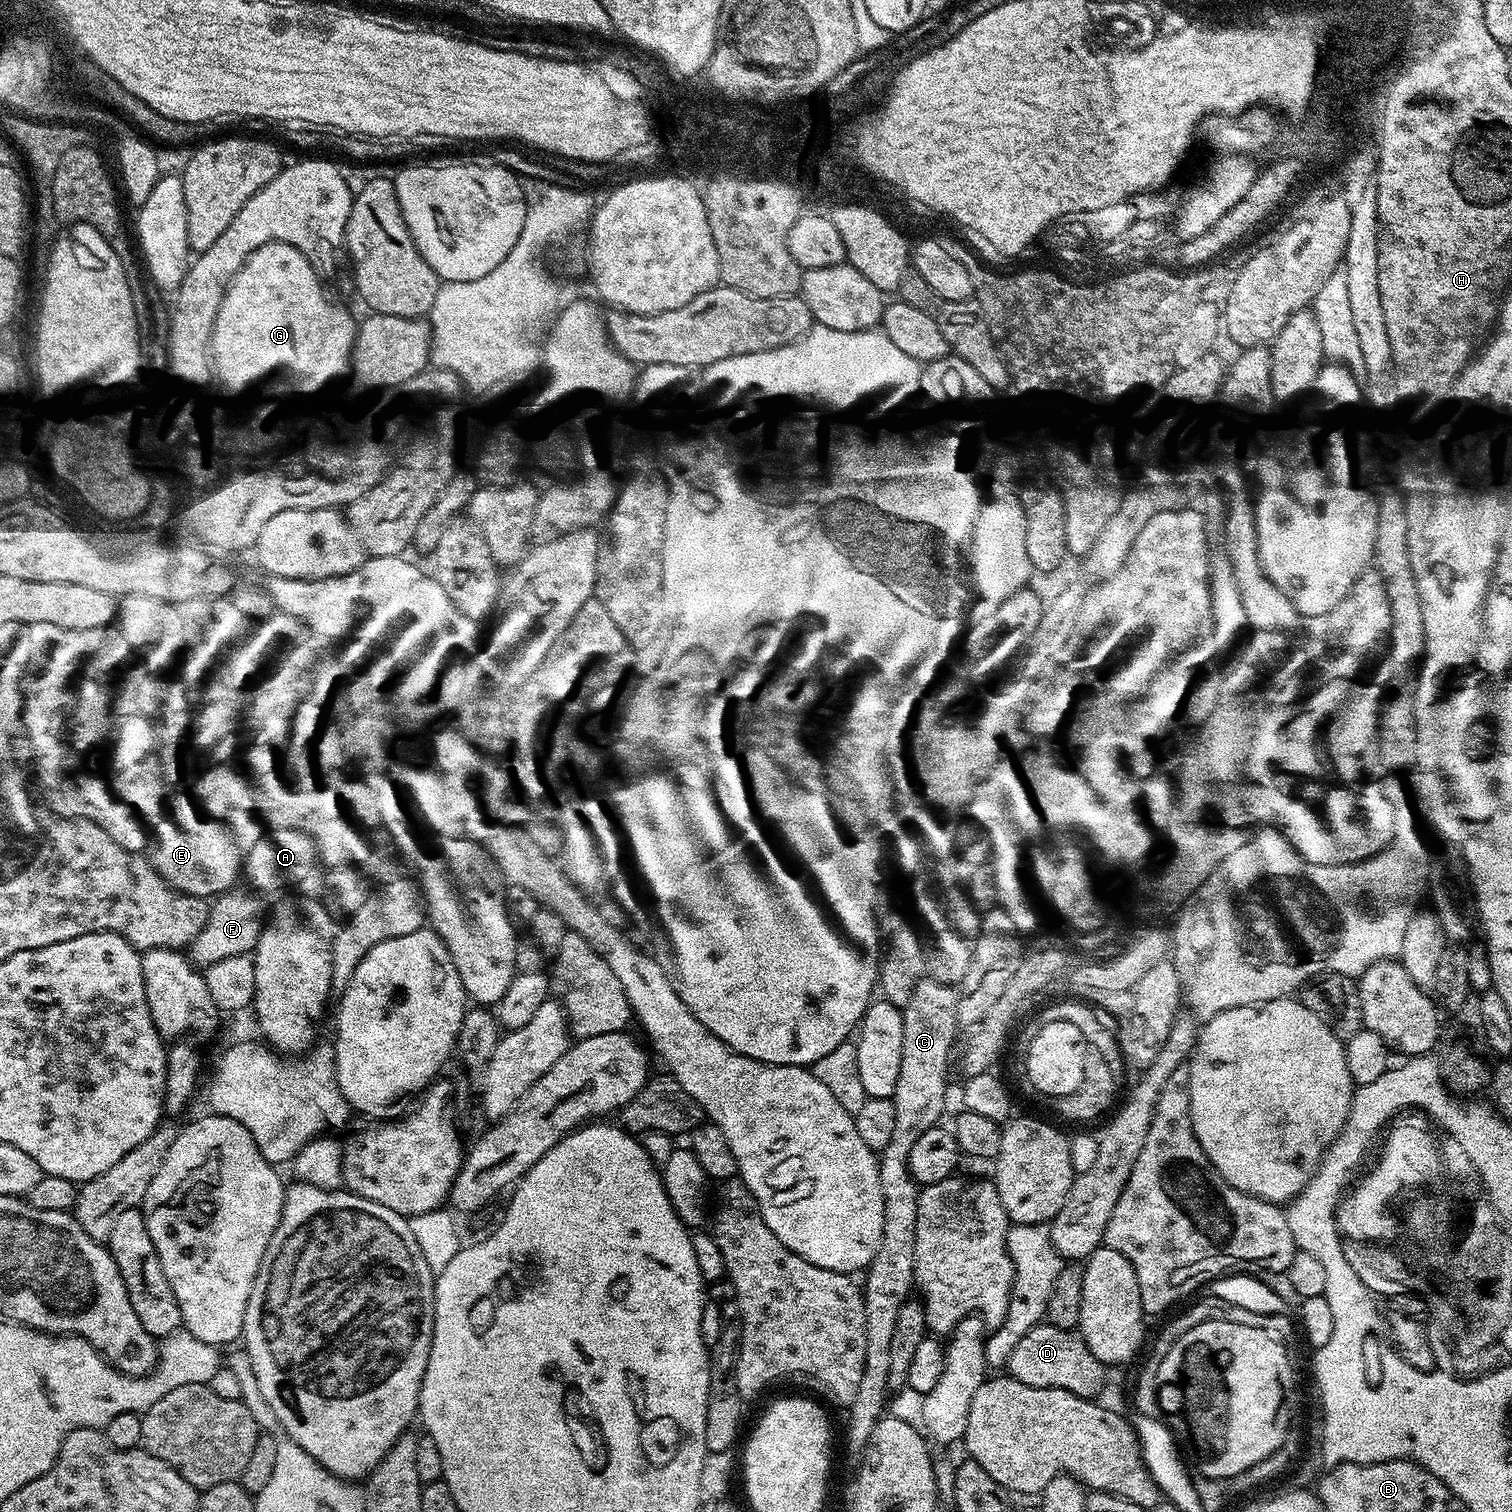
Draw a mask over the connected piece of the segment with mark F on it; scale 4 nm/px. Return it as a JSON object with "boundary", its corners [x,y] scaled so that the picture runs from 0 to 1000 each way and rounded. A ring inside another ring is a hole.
{"boundary":[[[164,589],[156,589],[146,590],[138,597],[134,618],[131,618],[131,620],[128,620],[128,623],[123,628],[124,634],[132,642],[139,640],[142,636],[147,636],[147,634],[165,632],[169,626],[176,610],[176,601],[175,603],[175,598],[172,596],[174,595]]]}

